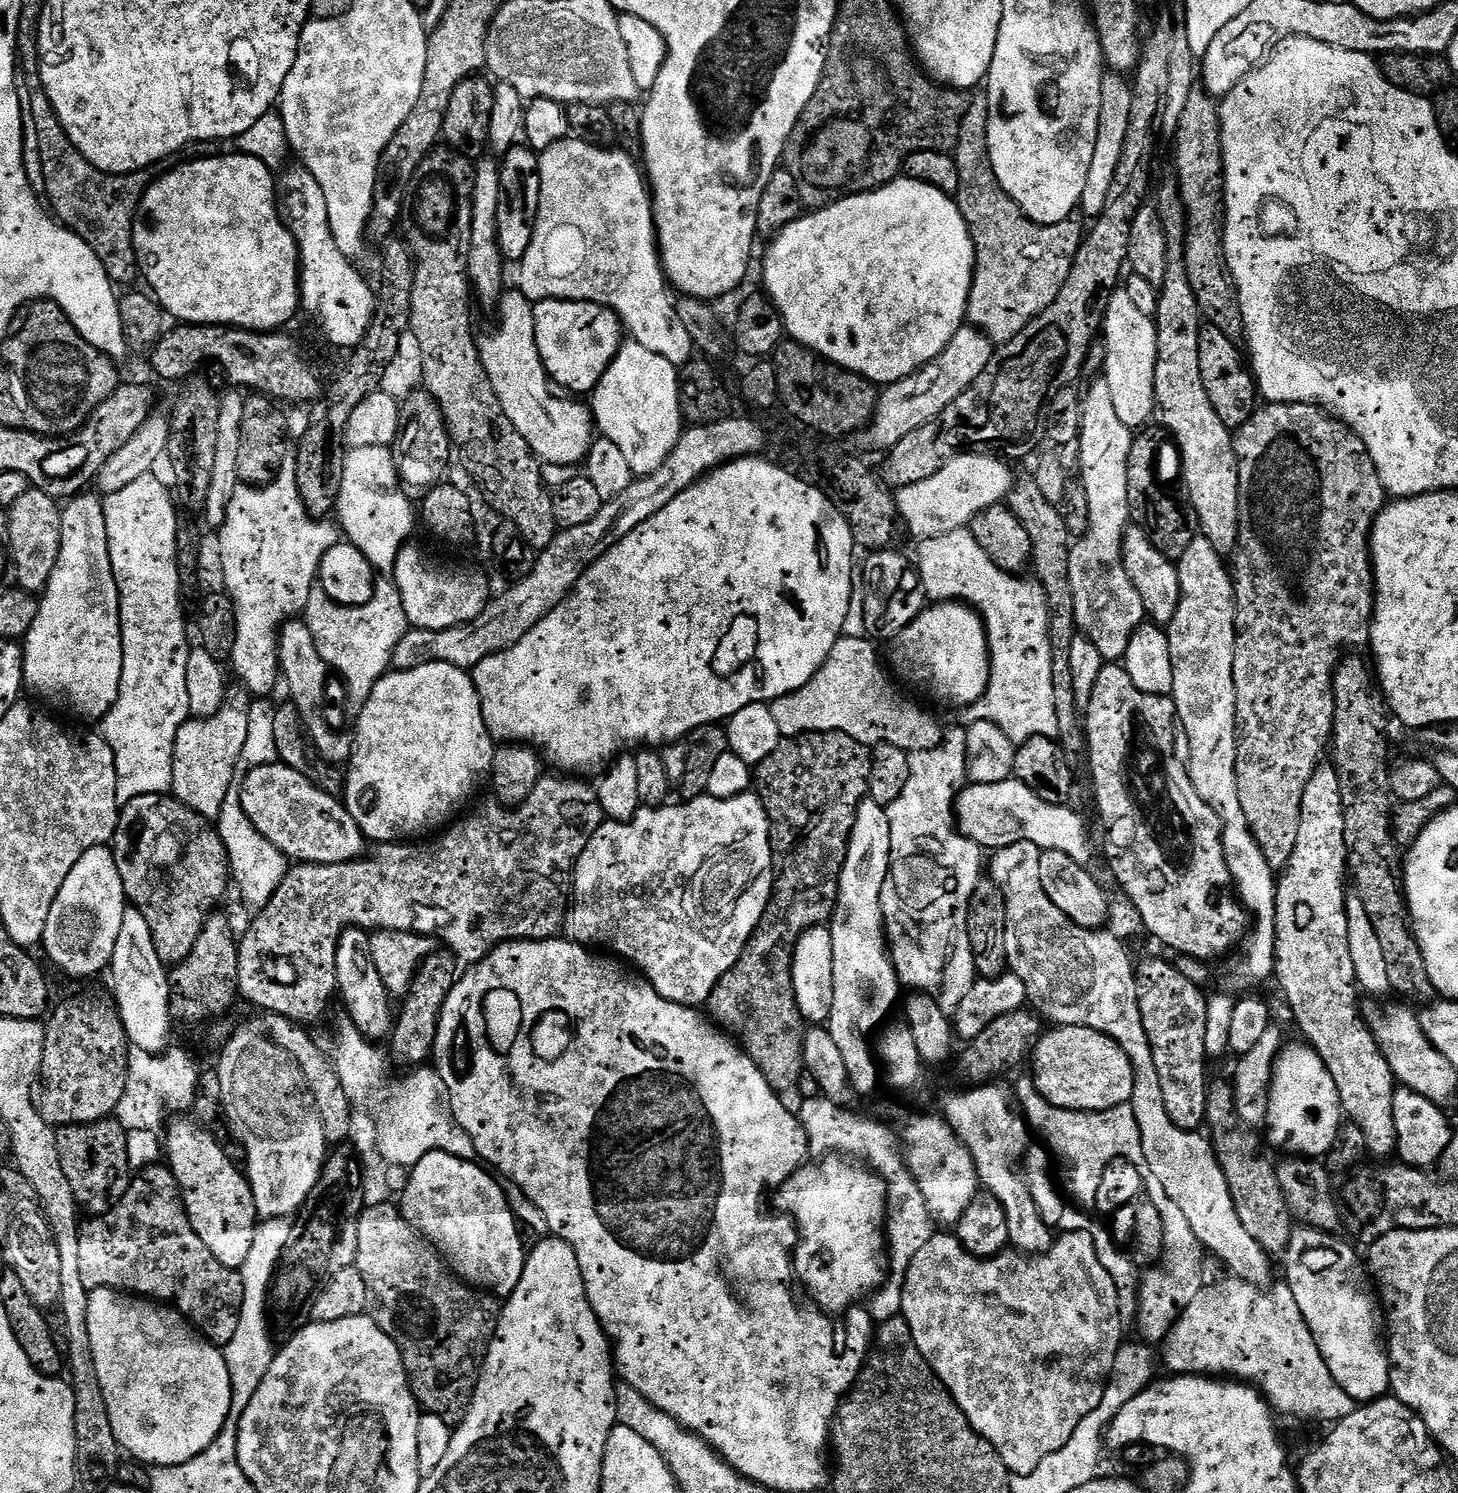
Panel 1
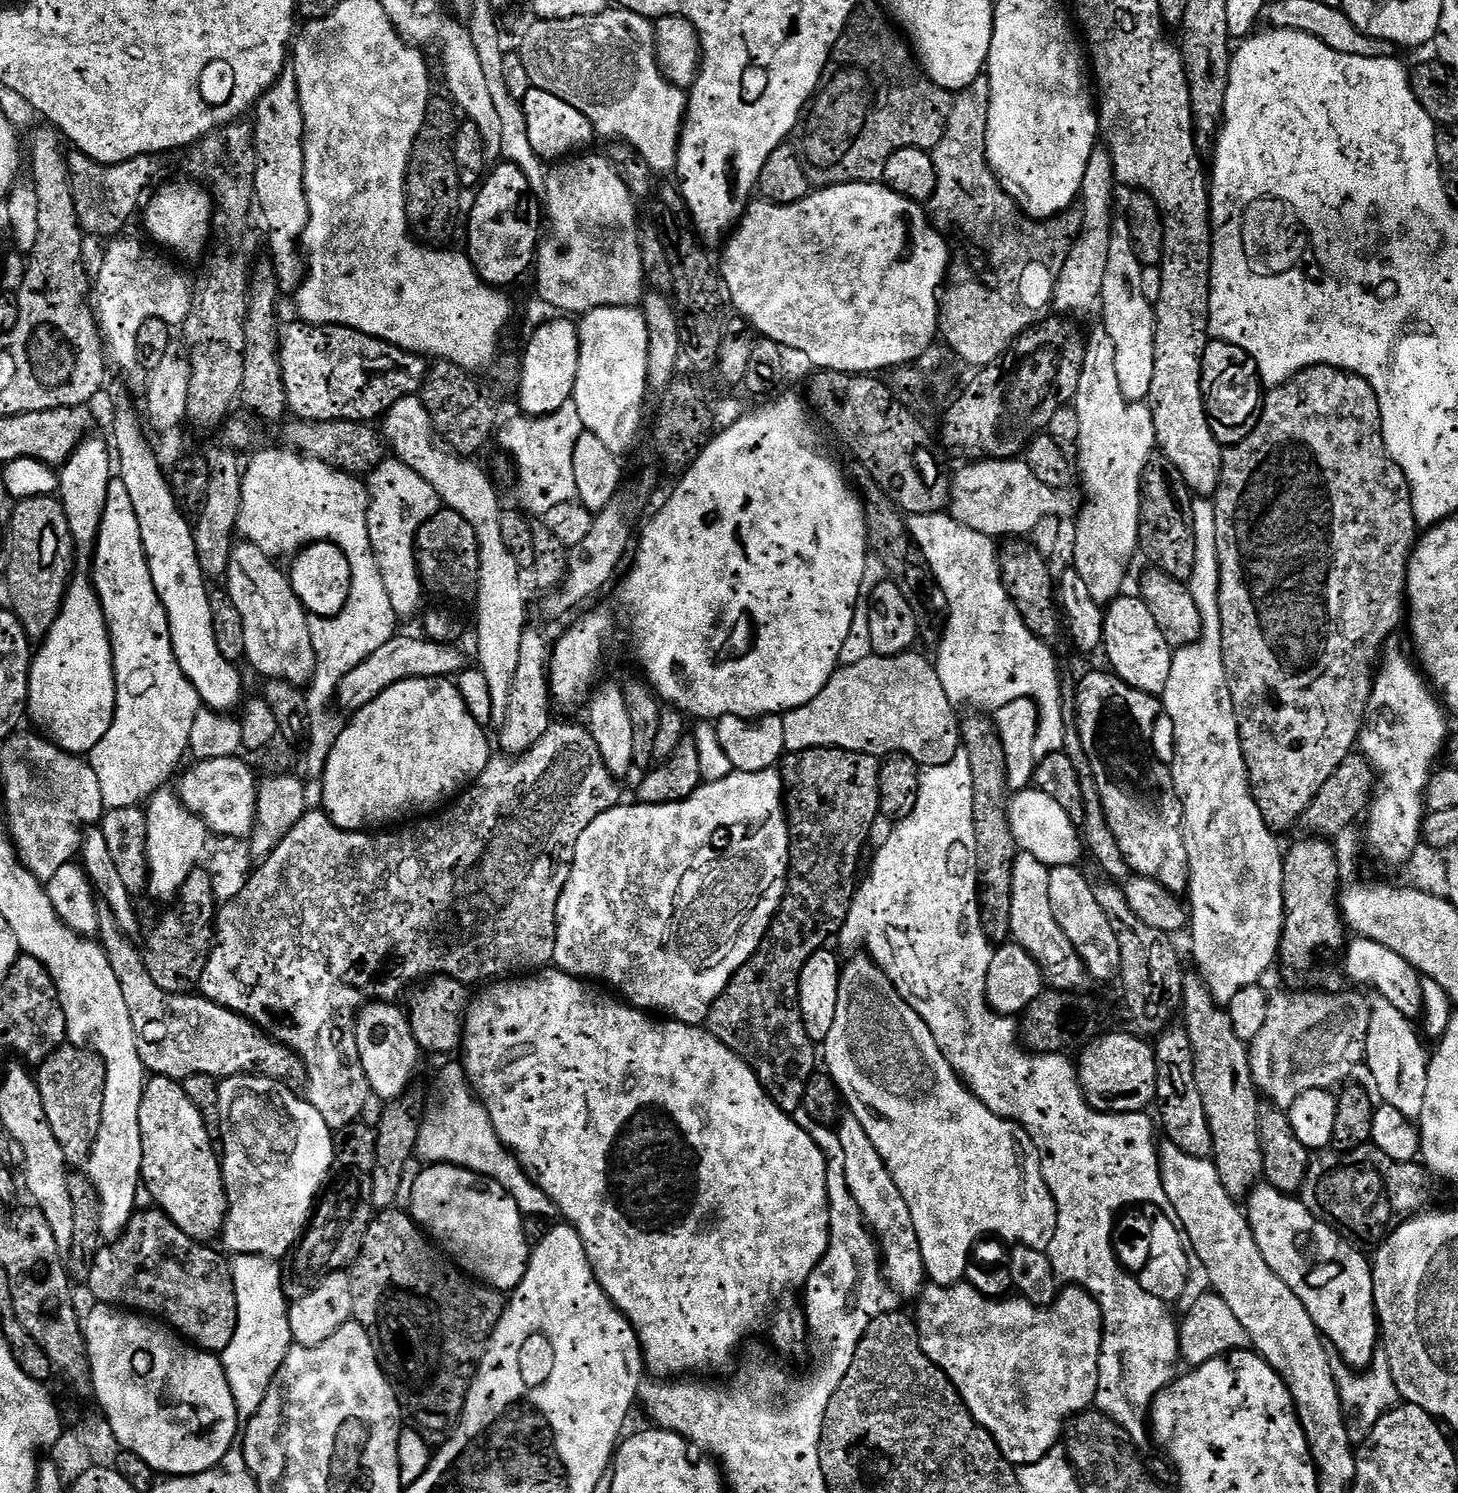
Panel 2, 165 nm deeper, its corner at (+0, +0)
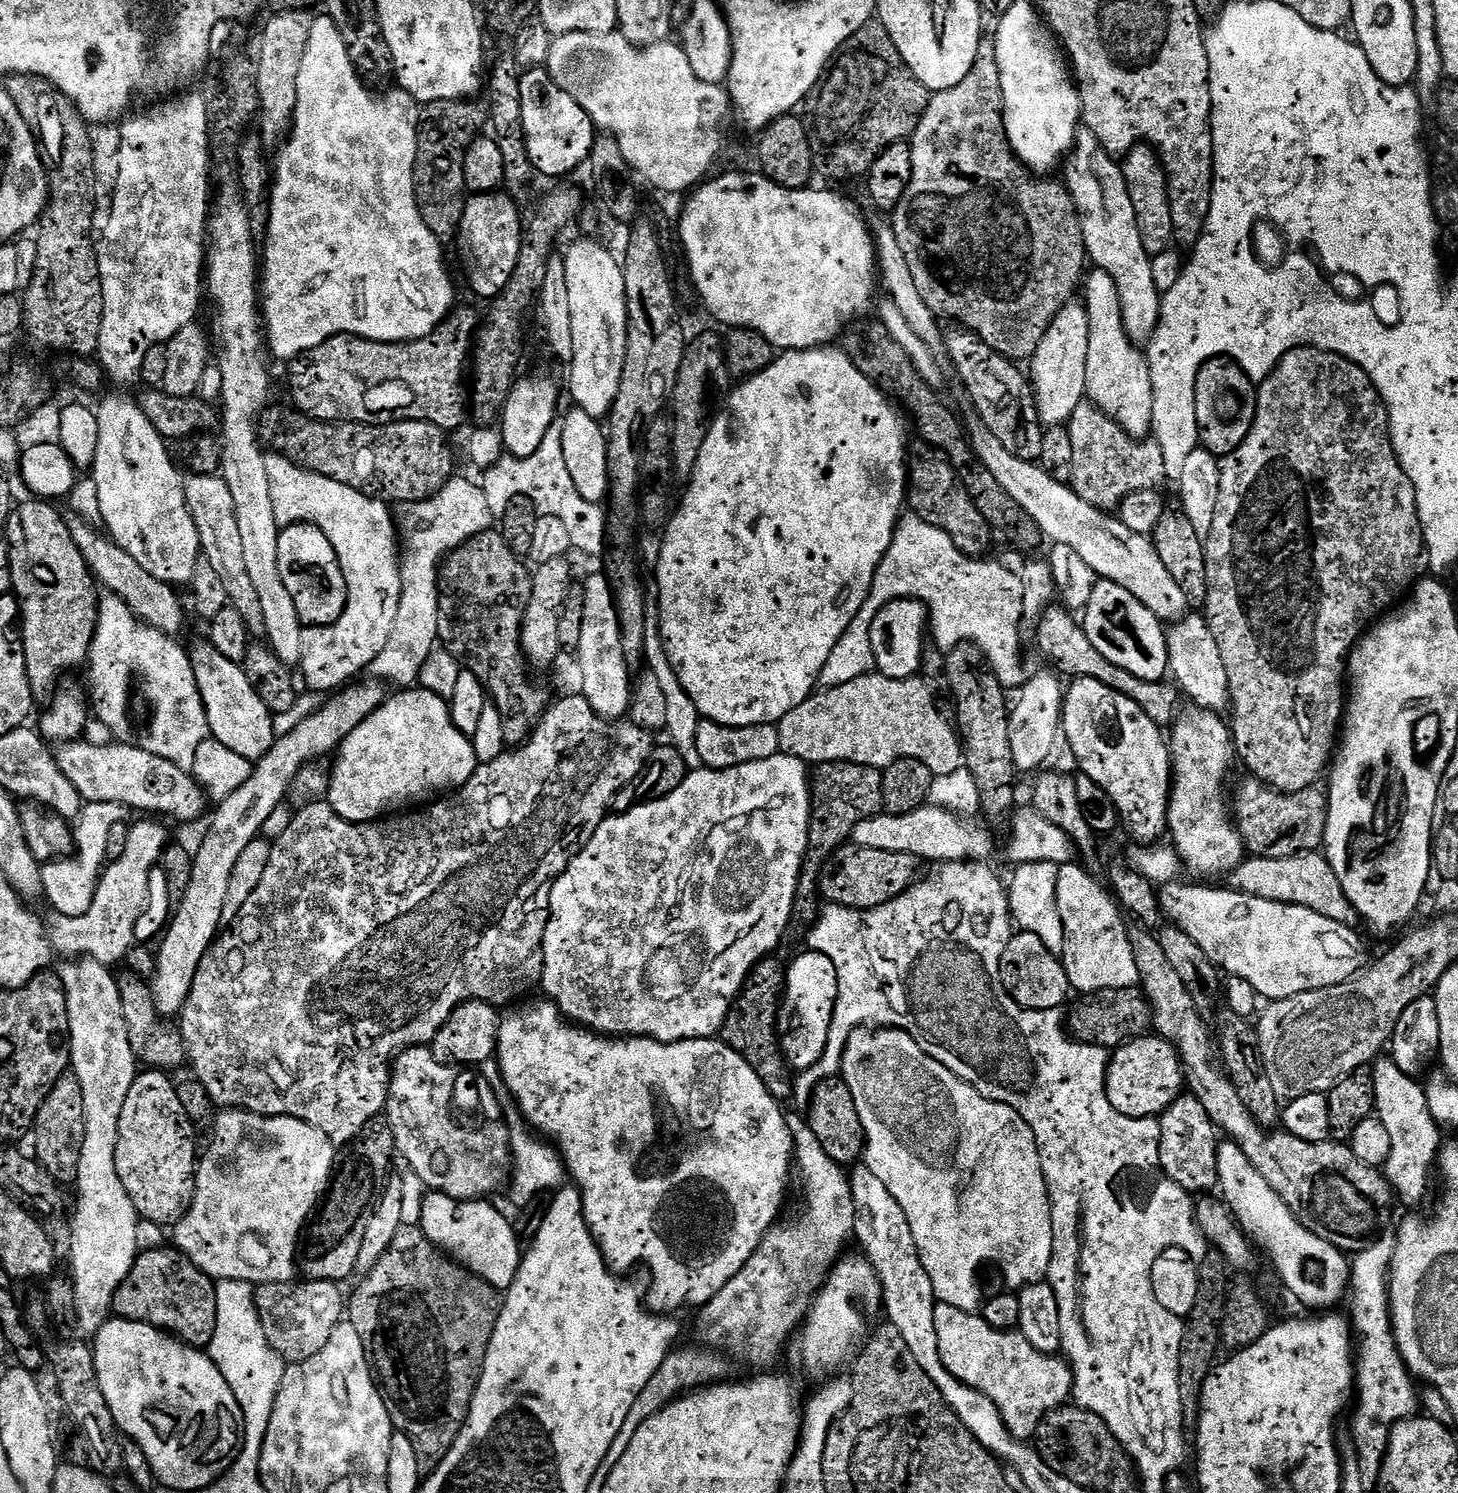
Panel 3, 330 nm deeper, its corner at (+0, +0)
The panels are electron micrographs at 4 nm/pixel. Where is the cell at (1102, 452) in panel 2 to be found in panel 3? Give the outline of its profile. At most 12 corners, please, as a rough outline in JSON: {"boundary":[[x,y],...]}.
{"boundary":[[1114,278],[1082,280],[1086,396],[1131,436],[1152,430],[1147,355]]}

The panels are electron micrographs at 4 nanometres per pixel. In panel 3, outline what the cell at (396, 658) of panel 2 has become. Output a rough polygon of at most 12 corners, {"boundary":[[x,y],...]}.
{"boundary":[[368,678],[321,703],[215,805],[151,977],[184,1003],[242,850],[306,764],[331,755],[386,691]]}

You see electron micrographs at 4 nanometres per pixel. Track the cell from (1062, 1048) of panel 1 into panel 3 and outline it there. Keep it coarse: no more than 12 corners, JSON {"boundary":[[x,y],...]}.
{"boundary":[[1149,1034],[1111,1053],[1118,1114],[1159,1117],[1185,1091],[1180,1056]]}

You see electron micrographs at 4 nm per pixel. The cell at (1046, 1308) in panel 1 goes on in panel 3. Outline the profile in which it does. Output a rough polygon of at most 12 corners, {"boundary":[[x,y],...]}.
{"boundary":[[937,1303],[942,1366],[1015,1440],[1069,1403],[1072,1365]]}

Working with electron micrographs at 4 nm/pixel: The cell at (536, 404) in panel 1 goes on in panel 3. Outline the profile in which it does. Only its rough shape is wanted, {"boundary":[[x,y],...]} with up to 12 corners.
{"boundary":[[317,15],[262,240],[267,351],[457,303],[416,99]]}

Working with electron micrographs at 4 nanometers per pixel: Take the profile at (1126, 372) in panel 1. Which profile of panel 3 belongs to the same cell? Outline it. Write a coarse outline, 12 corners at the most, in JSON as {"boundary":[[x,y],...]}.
{"boundary":[[1086,130],[1062,164],[1089,261],[1137,346],[1160,322],[1124,169]]}

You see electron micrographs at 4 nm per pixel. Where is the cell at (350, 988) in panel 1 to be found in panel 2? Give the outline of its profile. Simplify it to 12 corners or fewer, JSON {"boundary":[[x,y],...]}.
{"boundary":[[365,1004],[356,1041],[371,1095],[391,1102],[422,1050],[405,1009]]}

